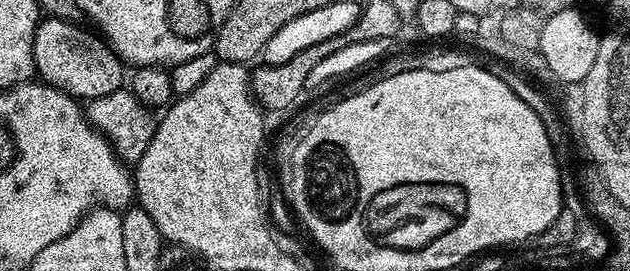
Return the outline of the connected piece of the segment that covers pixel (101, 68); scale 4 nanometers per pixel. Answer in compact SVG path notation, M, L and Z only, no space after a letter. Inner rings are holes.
M45 16L34 31L34 63L39 80L85 102L121 89L126 81L124 62L103 36L87 33L74 22L72 19Z

